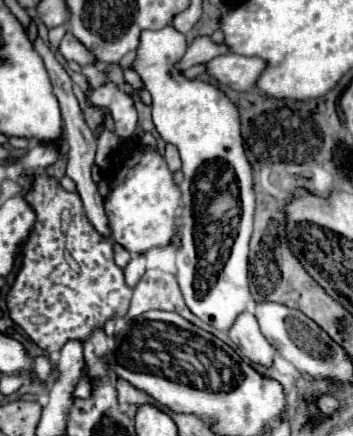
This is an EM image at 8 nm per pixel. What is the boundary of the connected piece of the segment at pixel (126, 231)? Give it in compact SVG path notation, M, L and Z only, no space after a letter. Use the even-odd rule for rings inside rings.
M123 147L121 157L115 159L115 173L109 181L109 193L105 197L105 215L109 219L111 239L129 253L147 253L151 247L165 247L177 241L175 209L181 203L181 189L173 181L163 155L153 147Z

